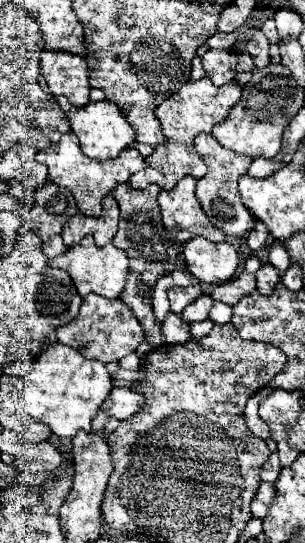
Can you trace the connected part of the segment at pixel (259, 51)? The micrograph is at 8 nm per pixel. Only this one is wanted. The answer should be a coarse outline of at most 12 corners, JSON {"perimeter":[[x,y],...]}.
{"perimeter":[[260,30],[246,42],[256,68],[270,62],[268,38]]}

